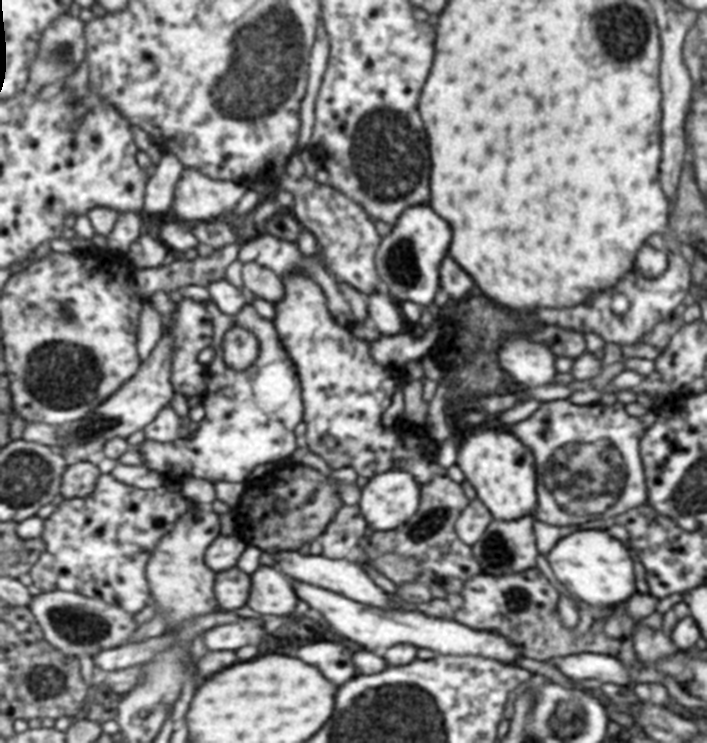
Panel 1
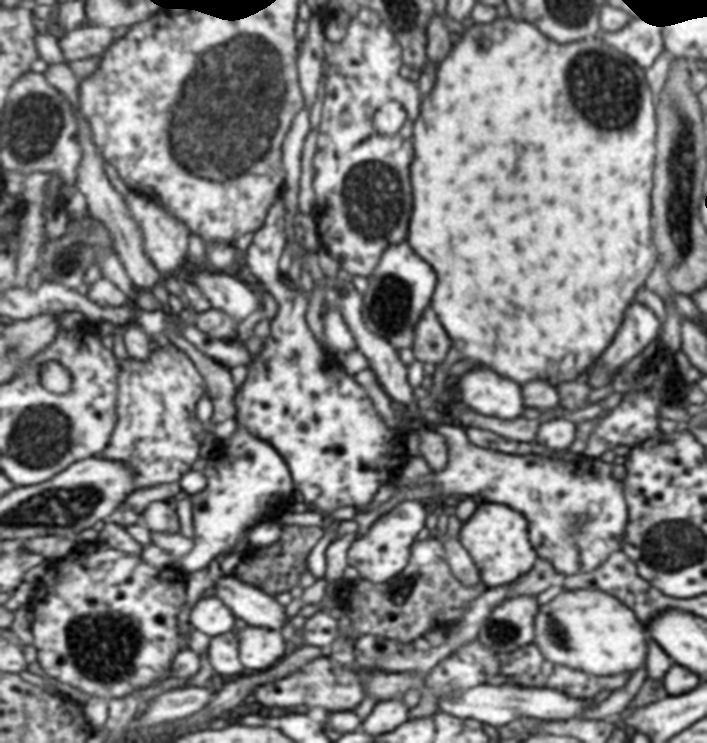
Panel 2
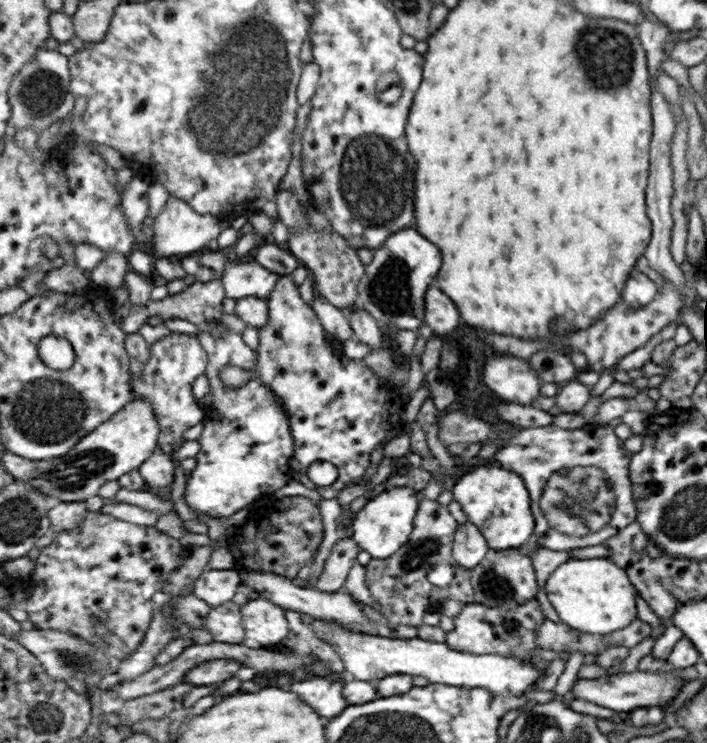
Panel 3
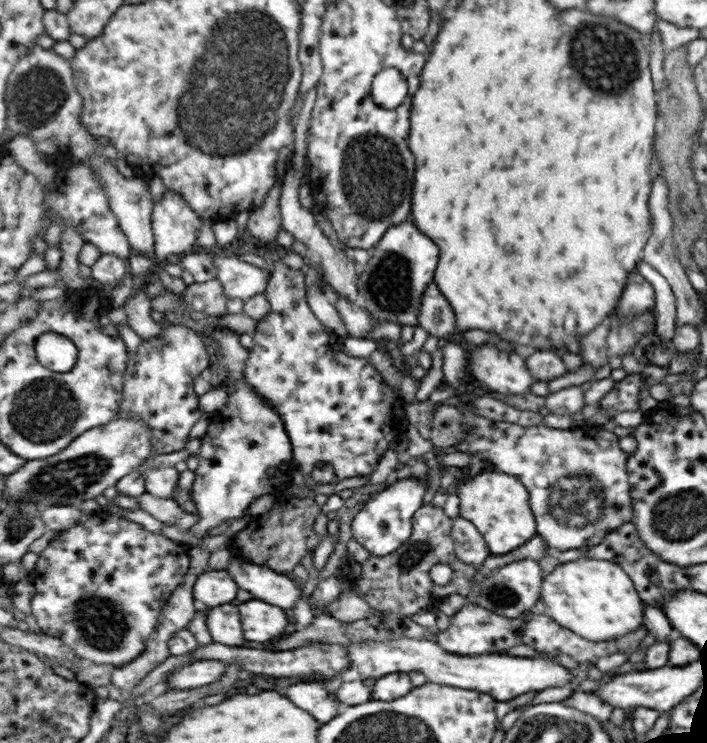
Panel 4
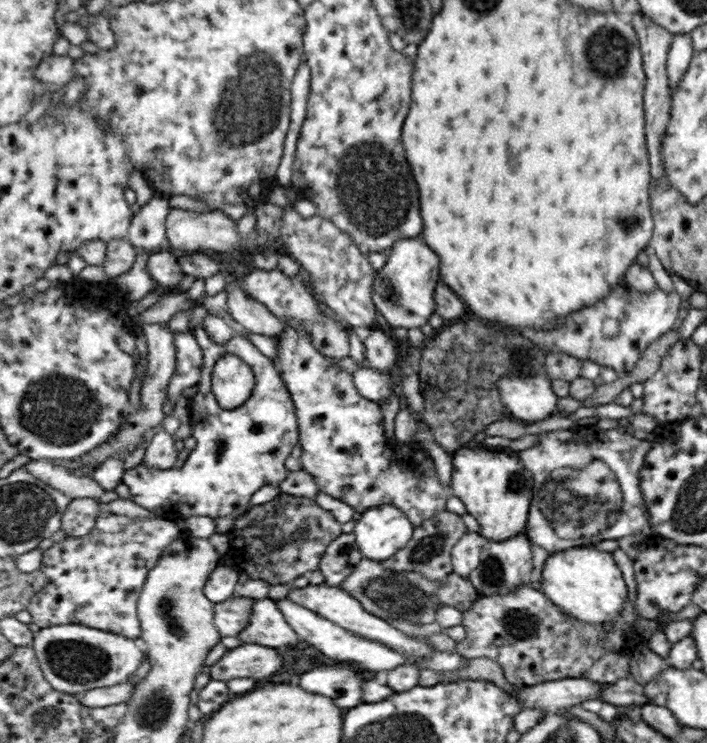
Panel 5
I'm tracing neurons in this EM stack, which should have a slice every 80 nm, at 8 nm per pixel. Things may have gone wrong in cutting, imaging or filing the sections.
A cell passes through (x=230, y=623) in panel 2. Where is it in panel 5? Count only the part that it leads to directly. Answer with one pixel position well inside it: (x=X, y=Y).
(x=221, y=586)

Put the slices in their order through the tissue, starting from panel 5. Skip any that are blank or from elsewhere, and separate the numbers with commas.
5, 1, 3, 4, 2

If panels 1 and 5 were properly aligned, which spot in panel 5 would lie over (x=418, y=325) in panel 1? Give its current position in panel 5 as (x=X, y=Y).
(x=409, y=353)

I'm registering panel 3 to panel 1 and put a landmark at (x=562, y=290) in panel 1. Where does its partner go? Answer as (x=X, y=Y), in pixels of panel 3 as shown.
(x=552, y=315)

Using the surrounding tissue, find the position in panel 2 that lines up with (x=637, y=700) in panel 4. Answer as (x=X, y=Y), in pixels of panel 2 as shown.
(x=634, y=730)

